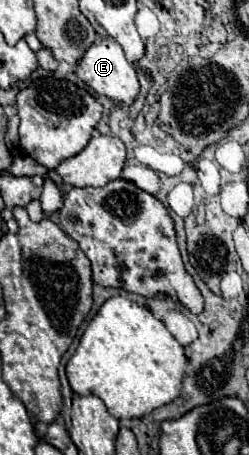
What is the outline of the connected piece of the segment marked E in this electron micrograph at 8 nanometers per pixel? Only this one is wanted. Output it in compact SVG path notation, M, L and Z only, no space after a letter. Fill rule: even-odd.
M101 36L95 40L95 44L83 54L79 64L75 64L75 74L83 82L87 82L97 94L103 94L115 102L131 104L139 94L139 82L137 82L137 72L133 64L127 62L123 48L109 36Z

